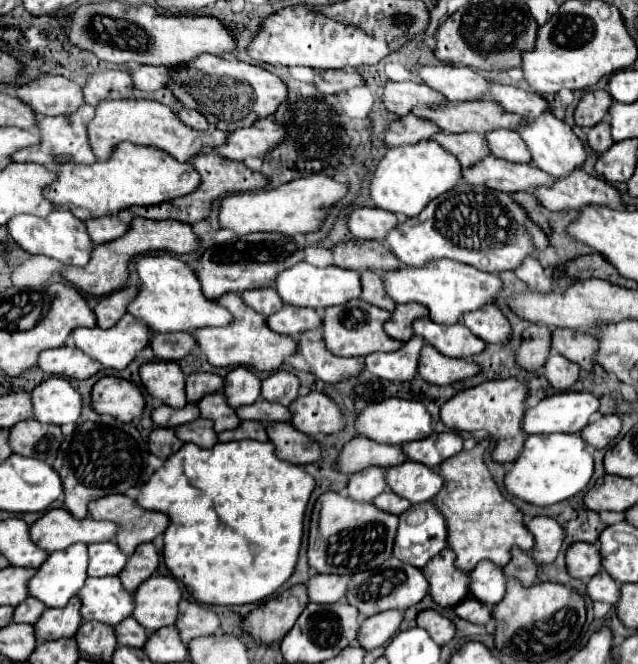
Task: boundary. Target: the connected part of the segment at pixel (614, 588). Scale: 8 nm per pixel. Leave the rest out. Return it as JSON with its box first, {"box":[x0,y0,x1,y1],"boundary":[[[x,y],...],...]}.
{"box":[587,569,619,605],"boundary":[[[601,569],[589,583],[587,583],[587,595],[593,601],[605,601],[609,605],[615,605],[619,601],[619,585],[617,581],[613,581],[613,577],[609,577],[609,573],[605,573],[605,569]]]}

